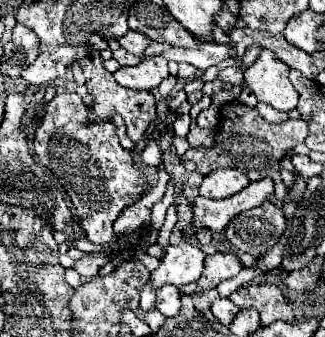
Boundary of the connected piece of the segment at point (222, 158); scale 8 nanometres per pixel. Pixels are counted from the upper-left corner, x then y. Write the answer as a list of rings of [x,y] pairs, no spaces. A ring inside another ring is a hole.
[[[238,101],[220,107],[220,129],[216,137],[216,147],[212,149],[192,149],[186,151],[184,157],[196,163],[198,173],[210,173],[218,167],[234,167],[242,171],[250,181],[260,181],[270,177],[274,181],[274,191],[278,199],[284,199],[286,185],[280,177],[280,161],[292,151],[298,143],[304,143],[308,133],[308,125],[300,119],[286,119],[284,123],[268,123],[260,117],[256,109],[250,109]]]

